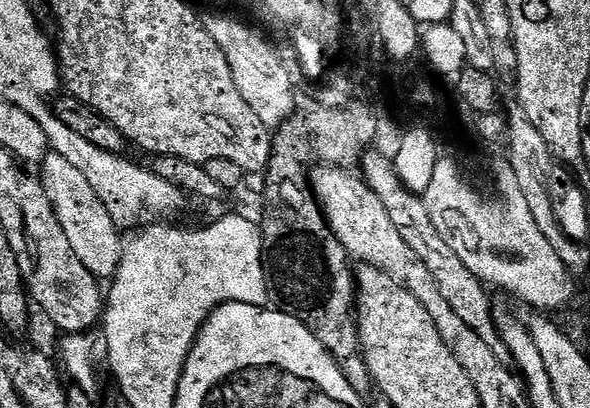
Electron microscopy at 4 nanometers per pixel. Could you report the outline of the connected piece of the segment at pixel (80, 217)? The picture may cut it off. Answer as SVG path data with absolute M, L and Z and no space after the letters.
M54 152L46 154L44 162L40 163L39 181L45 189L45 195L51 200L55 216L67 232L67 240L75 251L75 256L98 280L112 279L121 263L122 231L117 229L115 220L111 220L111 212L103 204L103 200L95 192L95 188L87 182L87 176L75 168L67 160Z

